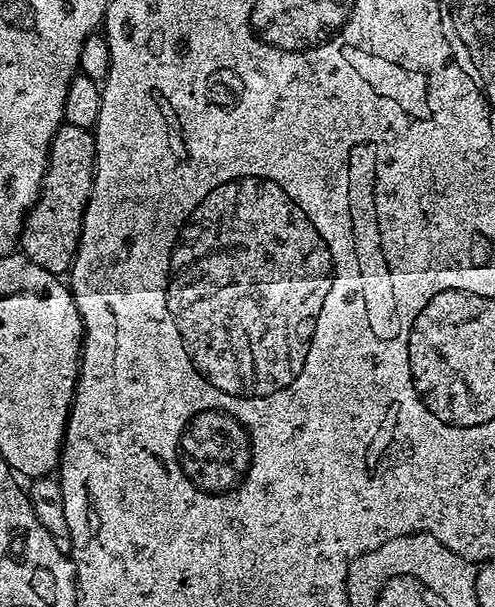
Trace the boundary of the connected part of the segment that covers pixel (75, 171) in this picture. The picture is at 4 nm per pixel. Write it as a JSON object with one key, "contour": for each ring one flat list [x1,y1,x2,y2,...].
{"contour":[[63,122,52,137,38,200,22,223,20,251,28,257,28,261,32,261,32,265,40,265,40,269,48,269,48,273,59,277,69,272,78,252,78,238,92,193,95,165,96,141,93,130,80,129,77,125]]}

